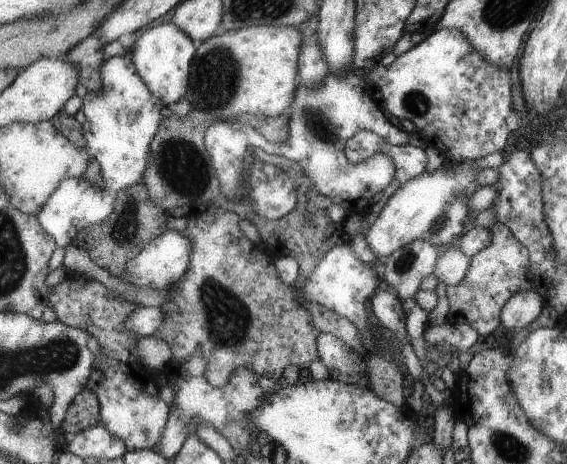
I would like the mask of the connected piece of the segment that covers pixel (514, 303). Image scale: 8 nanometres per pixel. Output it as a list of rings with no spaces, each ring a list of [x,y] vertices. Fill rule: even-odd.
[[[521,291],[508,303],[505,303],[501,316],[501,325],[506,329],[519,331],[533,321],[537,321],[544,311],[545,300],[535,291]]]

